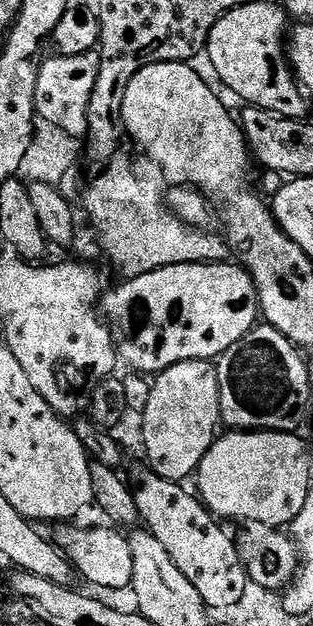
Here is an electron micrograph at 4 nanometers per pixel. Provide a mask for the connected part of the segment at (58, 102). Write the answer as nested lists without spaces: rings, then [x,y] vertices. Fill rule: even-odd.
[[[88,51],[82,55],[54,54],[54,59],[42,62],[35,85],[37,117],[58,126],[75,140],[88,136],[87,105],[91,101],[91,89],[95,89],[95,77],[99,77],[100,54]]]

